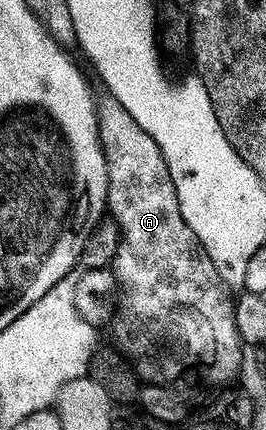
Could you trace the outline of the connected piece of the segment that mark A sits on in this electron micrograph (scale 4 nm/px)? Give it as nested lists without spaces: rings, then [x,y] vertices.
[[[99,97],[96,109],[98,135],[108,168],[106,208],[109,217],[116,220],[120,239],[112,263],[120,291],[120,305],[114,311],[112,323],[113,345],[129,358],[139,379],[151,386],[178,384],[174,382],[181,378],[195,378],[198,382],[233,379],[239,373],[243,341],[236,328],[231,287],[224,284],[196,232],[182,219],[176,188],[156,140],[152,140],[113,97]]]

